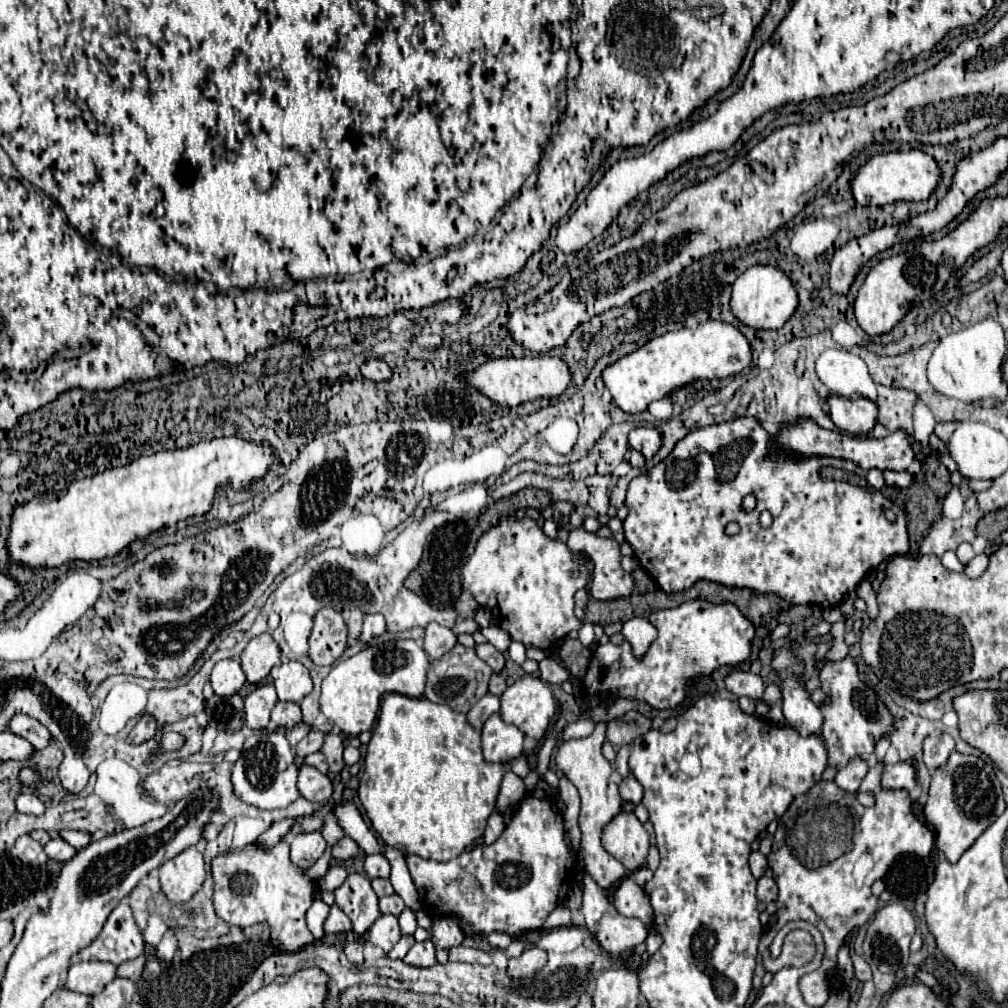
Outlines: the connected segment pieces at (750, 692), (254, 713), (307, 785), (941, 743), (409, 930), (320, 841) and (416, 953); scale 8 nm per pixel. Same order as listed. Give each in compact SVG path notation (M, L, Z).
M732 671L726 677L726 689L734 695L746 695L752 699L762 699L764 695L764 681L760 675L752 671Z
M260 685L244 701L246 701L246 707L244 707L246 725L252 729L264 729L270 721L270 711L278 701L274 685Z
M302 765L300 775L298 775L298 791L308 801L324 803L324 801L328 801L332 797L332 783L318 769L314 769L310 765Z
M948 733L926 737L924 739L924 763L928 771L936 771L938 767L946 765L952 749L954 749L954 739Z
M404 909L398 919L400 919L400 931L402 931L402 935L414 935L414 931L418 927L414 911L412 909Z
M320 831L298 833L290 837L290 859L300 869L312 867L322 857L324 849L326 849L326 841Z
M426 939L422 943L414 943L402 961L406 961L408 965L430 967L436 963L436 949L434 949L430 939Z

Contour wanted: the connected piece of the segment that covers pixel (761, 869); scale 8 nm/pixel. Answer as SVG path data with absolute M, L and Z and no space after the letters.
M754 851L754 853L750 855L750 869L752 869L752 875L754 875L756 879L760 879L760 877L766 873L766 867L768 867L766 855L762 855L760 851Z

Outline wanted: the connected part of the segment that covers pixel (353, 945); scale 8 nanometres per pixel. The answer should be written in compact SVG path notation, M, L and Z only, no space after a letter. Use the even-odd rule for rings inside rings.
M358 941L347 942L344 945L344 955L346 955L350 963L354 963L354 965L362 965L362 961L364 961L362 949L364 949L364 945L358 943Z

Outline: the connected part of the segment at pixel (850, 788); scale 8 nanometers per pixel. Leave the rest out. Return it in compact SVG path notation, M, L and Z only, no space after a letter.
M852 759L844 769L840 769L840 771L836 773L834 783L836 783L840 789L856 795L856 793L858 793L858 787L860 787L860 781L864 779L866 771L868 771L868 763L866 763L866 761L862 761L862 759Z

